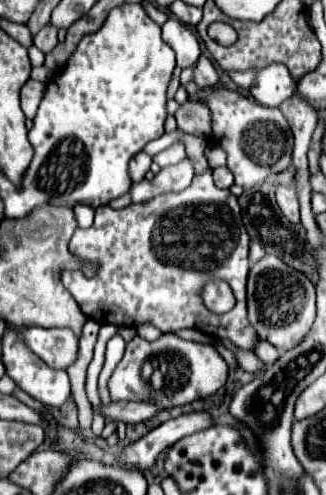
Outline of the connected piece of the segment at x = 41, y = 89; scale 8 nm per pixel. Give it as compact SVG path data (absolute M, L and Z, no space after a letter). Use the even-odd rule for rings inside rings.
M29 79L23 87L21 87L21 107L23 107L23 113L27 119L33 119L35 113L37 113L37 107L43 99L43 93L45 93L45 83L41 81L35 81L35 79Z

